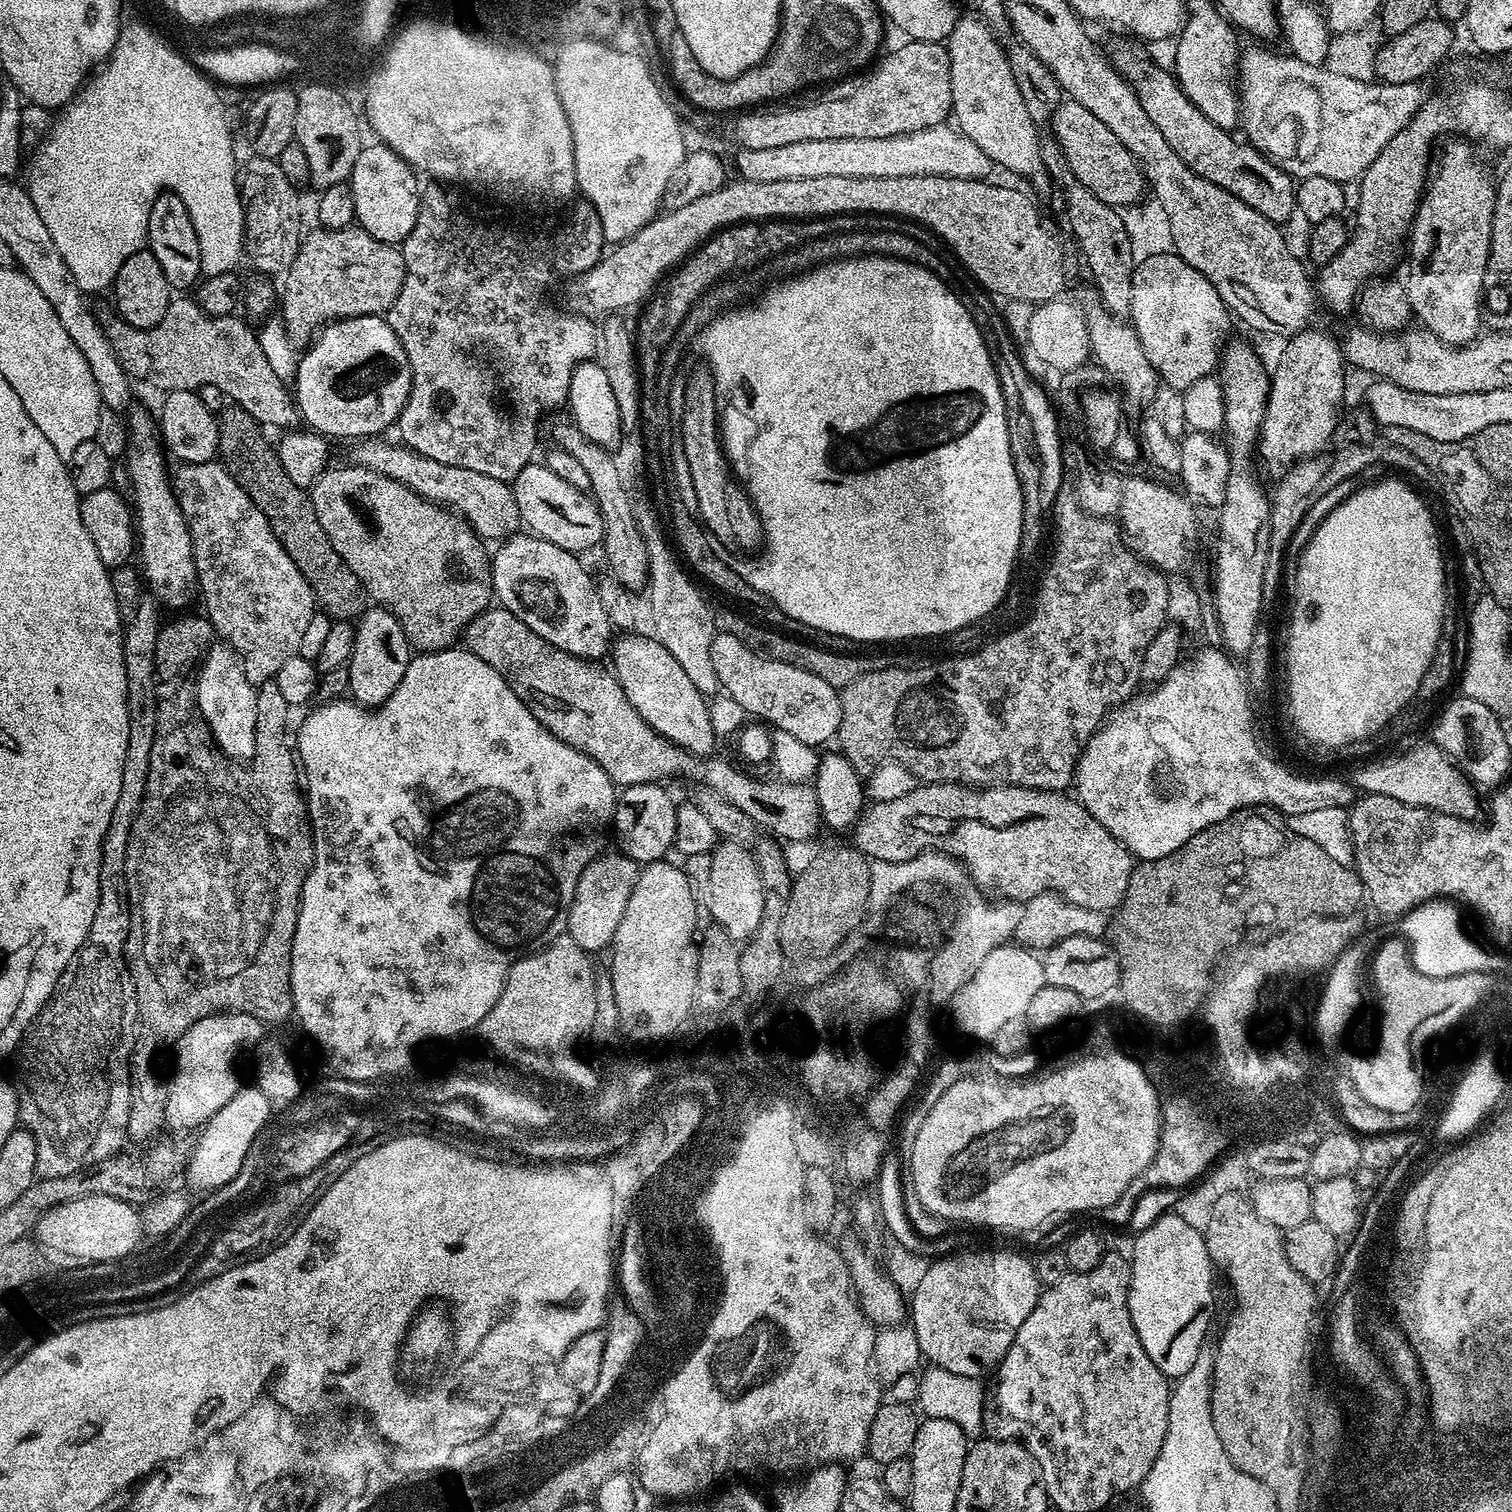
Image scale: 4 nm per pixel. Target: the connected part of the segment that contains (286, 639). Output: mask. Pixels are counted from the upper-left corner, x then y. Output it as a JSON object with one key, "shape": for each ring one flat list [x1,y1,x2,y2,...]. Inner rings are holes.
{"shape":[[207,460,201,464,180,464,174,472,176,500,188,524,193,544,193,560,196,563,196,578,199,591,204,592,206,615,212,621,212,627,220,632,225,641,231,644,246,670,246,678,254,685,261,685,279,677,284,671,287,660,297,655,302,634,310,623,310,618,318,611,316,595,310,582,306,580,293,558,275,537,257,504,250,494,234,480,216,460]]}

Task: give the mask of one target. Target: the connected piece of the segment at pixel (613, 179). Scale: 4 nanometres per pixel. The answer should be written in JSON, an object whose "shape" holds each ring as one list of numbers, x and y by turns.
{"shape":[[570,42,563,47,559,57,558,98,571,116,572,128,575,128,572,141,576,186,579,195,594,206,602,222,605,241,612,246,629,240,654,218,657,196,660,196,663,187,666,158,668,152,676,152,676,135,682,131,675,110,668,105,667,98,660,93,652,77,649,61,640,63,640,60,621,56,621,53,610,48,595,47,591,43]]}

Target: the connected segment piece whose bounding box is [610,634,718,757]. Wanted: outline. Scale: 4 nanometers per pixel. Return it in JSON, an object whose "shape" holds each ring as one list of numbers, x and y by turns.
{"shape":[[621,635,610,649,611,667,626,698,630,698,630,706,642,714,645,722,658,735,665,736,695,756,707,757,715,749,712,747,718,743,718,737,710,722,709,701,705,693,694,686,694,681,686,675,686,670,682,670,674,654,670,654,670,650,666,650,666,646,662,646,655,635,636,635]]}

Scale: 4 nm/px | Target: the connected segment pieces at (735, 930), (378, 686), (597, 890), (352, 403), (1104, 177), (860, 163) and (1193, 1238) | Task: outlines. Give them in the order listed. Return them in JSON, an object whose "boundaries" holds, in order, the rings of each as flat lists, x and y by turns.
{"boundaries":[[[721,839,714,849,714,889,716,888,716,914,713,920,719,927,724,928,738,942,751,939,764,922,764,908,768,901,764,894,764,883,757,859,747,850,748,846,739,840]],[[372,606,364,615,355,621,356,641,352,656,348,659,349,668,348,692,351,699,365,708,379,708,398,690,398,682,402,682,402,674,406,674,406,666,411,662,414,649,408,643,406,634,400,625,400,619,383,606]],[[616,850,610,852,601,853,587,864,568,908,567,935,589,954,611,945,639,876,636,860]],[[383,315,378,316,349,316,347,318,337,318,330,324,324,325,320,329,318,335,307,345,308,353,299,357,296,365,296,378,294,381,294,399,296,407,300,409,303,423,307,425,311,431,320,433,325,438,333,438,332,436,356,436,355,438,376,438,388,427,395,425,400,419,402,410,406,406,406,398,410,398,410,386,412,385,412,371,410,370,410,362,406,350,402,346,402,342,398,338,398,334,394,334,394,330,388,324,387,319]],[[1065,99,1050,124,1074,176,1102,202,1115,208,1137,205,1143,199,1146,181,1140,165,1122,142,1090,110,1077,100]],[[947,123,890,138,822,138,818,144,814,140,790,142,774,150,756,150,752,154,760,162,785,162,782,168,789,176,803,175,811,167,810,171,821,177,949,176,979,180,991,177,988,175,994,171,992,159,974,142,970,142,970,138,966,138,963,132]],[[1175,1214,1160,1216,1149,1228,1144,1228,1136,1236,1130,1251,1132,1277,1128,1291,1130,1318,1142,1342,1142,1350,1150,1354,1150,1362,1162,1370,1162,1374,1175,1378,1186,1374,1198,1358,1198,1350,1209,1339,1208,1327,1212,1324,1212,1272,1214,1265,1206,1250,1204,1234]]]}

